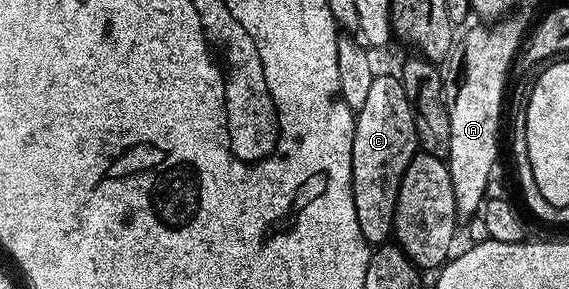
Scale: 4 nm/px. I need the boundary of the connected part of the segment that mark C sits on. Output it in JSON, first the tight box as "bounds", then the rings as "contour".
{"bounds":[353,75,419,246],"contour":[[[374,75],[371,90],[355,114],[353,125],[353,219],[359,222],[362,241],[380,246],[393,236],[399,186],[407,166],[419,151],[413,107],[407,102],[407,94],[403,94],[403,86],[396,75]]]}

